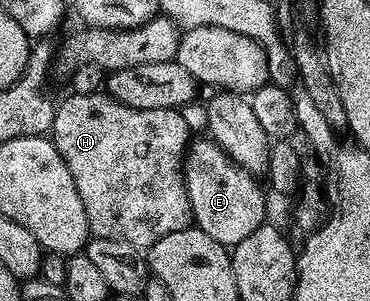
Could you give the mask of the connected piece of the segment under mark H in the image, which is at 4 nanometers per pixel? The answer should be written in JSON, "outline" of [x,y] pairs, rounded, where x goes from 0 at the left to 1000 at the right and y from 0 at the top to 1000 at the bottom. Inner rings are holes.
{"outline":[[[181,312],[178,332],[154,346],[146,372],[141,472],[162,522],[205,601],[205,641],[227,668],[227,708],[238,721],[243,777],[257,794],[346,801],[376,827],[403,827],[432,787],[476,774],[516,751],[514,671],[503,605],[492,598],[489,535],[519,442],[497,415],[489,365],[357,362],[297,326],[295,312]]]}

